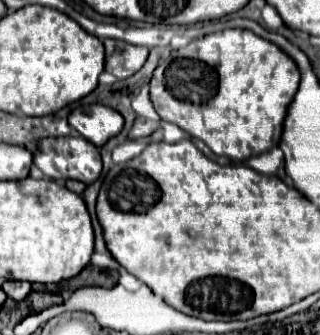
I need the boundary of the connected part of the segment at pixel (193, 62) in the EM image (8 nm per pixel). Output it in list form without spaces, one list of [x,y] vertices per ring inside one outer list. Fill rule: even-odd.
[[[224,29],[190,41],[186,47],[164,55],[150,81],[150,97],[162,121],[170,121],[188,135],[202,139],[218,157],[246,161],[280,143],[284,117],[298,91],[298,85],[298,65],[292,57],[278,49],[278,45],[250,33],[248,29]]]

